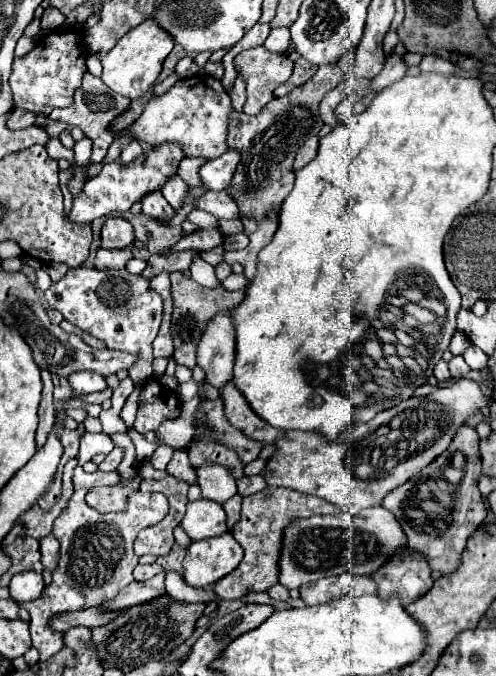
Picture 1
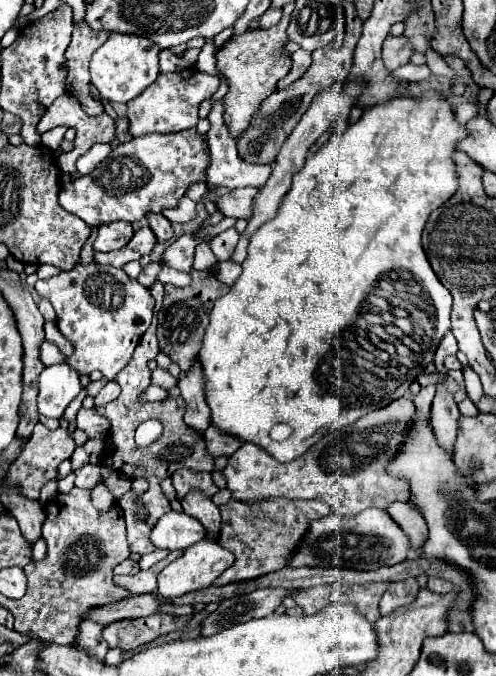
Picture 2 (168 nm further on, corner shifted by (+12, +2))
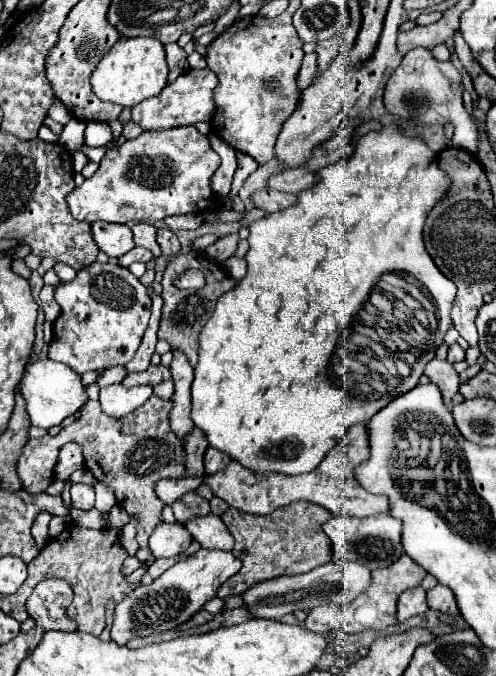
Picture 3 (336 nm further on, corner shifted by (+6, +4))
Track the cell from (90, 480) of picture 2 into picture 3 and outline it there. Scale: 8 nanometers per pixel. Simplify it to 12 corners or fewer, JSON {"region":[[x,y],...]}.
{"region":[[76,483],[70,489],[72,507],[92,509],[94,487]]}

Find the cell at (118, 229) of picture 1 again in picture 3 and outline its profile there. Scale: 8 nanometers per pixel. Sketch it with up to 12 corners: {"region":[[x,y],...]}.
{"region":[[98,221],[92,235],[114,259],[136,247],[128,225]]}

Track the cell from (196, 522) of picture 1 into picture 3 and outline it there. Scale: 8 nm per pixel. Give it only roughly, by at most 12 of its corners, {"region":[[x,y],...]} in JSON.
{"region":[[162,523],[150,537],[158,557],[182,555],[192,543],[182,523]]}

